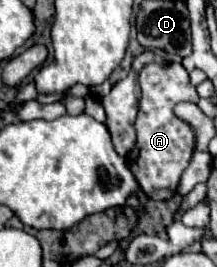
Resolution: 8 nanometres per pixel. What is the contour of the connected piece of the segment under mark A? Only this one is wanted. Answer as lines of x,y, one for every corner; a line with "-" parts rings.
145,64
139,72
141,100
139,100
139,116
135,122
137,128
137,144
135,152
127,154
127,166
137,178
141,190
151,200
169,200
177,192
179,178
183,170
189,166
191,154
195,150
195,128
179,120
173,114
173,106
177,102
199,102
199,94
189,80
183,64

